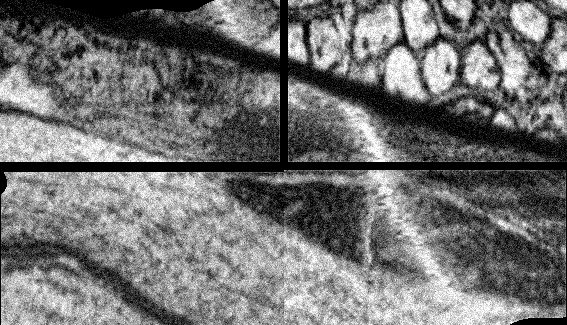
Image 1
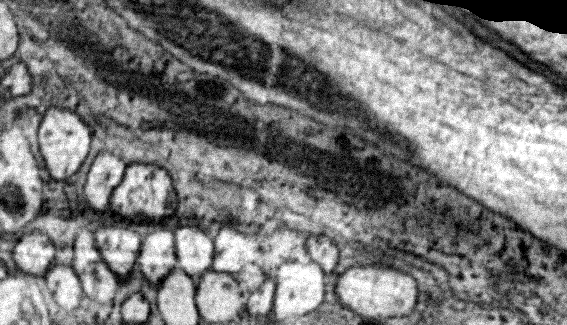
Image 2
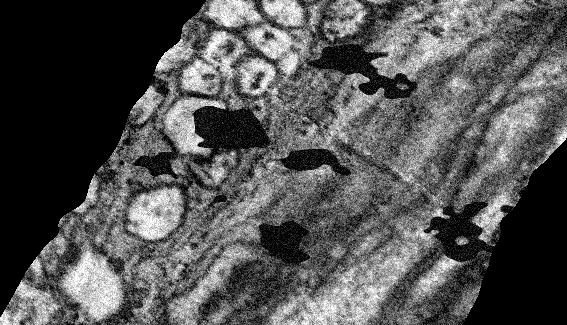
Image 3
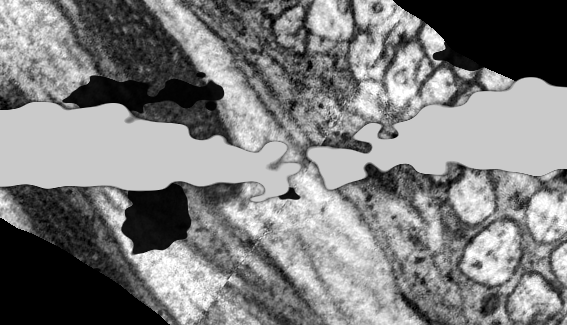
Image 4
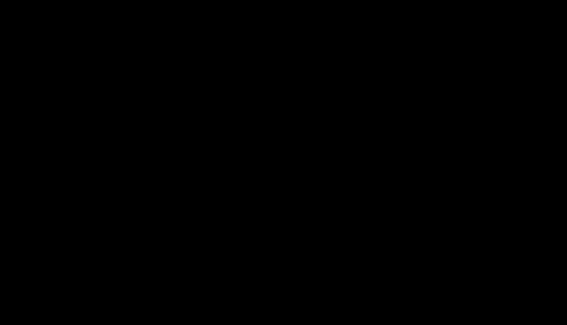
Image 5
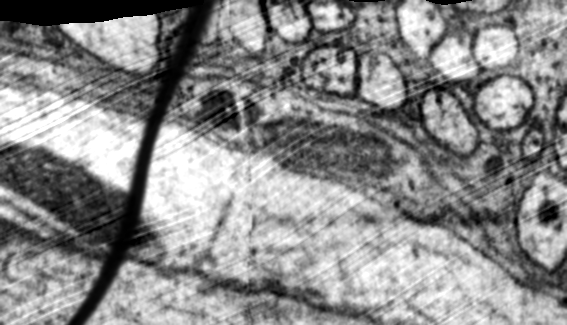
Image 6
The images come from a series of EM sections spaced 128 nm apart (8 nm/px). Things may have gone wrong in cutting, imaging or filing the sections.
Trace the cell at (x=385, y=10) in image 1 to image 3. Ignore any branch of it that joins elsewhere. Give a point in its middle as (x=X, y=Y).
(x=223, y=48)

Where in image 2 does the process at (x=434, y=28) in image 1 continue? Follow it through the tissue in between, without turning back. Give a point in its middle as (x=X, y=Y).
(x=178, y=293)

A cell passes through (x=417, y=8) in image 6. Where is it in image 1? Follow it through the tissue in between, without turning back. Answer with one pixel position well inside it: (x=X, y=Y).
(x=561, y=52)

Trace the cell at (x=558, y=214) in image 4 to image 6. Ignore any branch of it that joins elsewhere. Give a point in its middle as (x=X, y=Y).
(x=452, y=59)

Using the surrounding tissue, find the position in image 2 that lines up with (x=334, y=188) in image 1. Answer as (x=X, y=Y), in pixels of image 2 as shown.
(x=301, y=111)

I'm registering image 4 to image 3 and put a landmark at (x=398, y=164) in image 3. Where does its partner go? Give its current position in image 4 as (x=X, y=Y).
(x=274, y=231)

